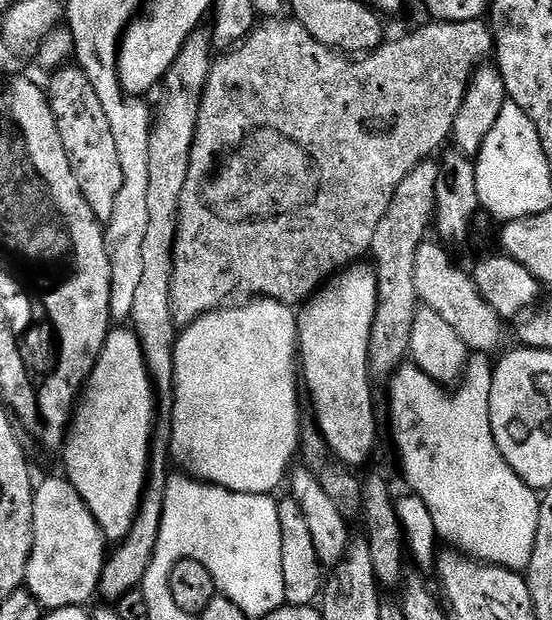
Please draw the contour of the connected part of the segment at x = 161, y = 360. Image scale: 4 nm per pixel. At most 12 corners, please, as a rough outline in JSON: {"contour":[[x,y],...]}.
{"contour":[[196,29],[151,131],[143,276],[127,318],[155,394],[145,494],[108,554],[106,602],[140,586],[171,476],[179,195],[211,64]]}

